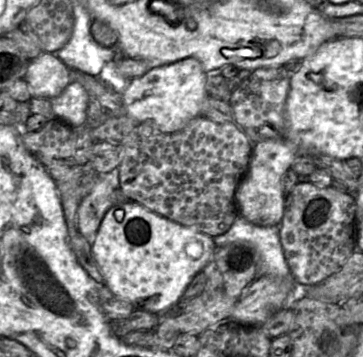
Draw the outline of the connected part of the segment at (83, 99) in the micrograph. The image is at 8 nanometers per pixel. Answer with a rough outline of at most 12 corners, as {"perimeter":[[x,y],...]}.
{"perimeter":[[72,80],[51,99],[55,118],[85,126],[91,97]]}

